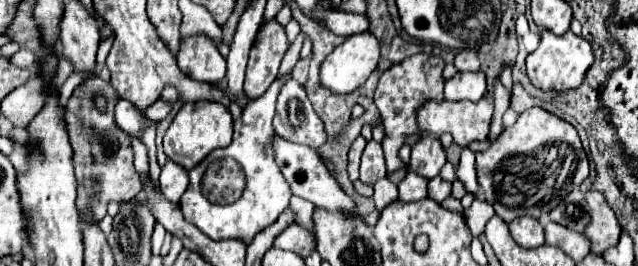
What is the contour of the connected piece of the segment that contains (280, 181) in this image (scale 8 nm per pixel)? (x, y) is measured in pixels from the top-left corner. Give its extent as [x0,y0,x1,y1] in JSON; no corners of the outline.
[179,72,293,244]

